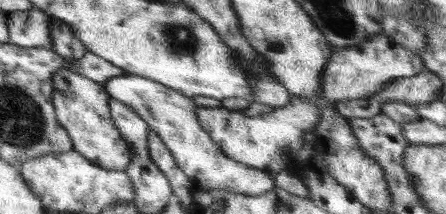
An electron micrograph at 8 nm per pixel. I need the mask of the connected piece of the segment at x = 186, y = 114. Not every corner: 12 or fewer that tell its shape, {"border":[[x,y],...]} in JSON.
{"border":[[131,73],[106,80],[161,137],[193,193],[259,196],[266,171],[225,156],[193,98]]}

